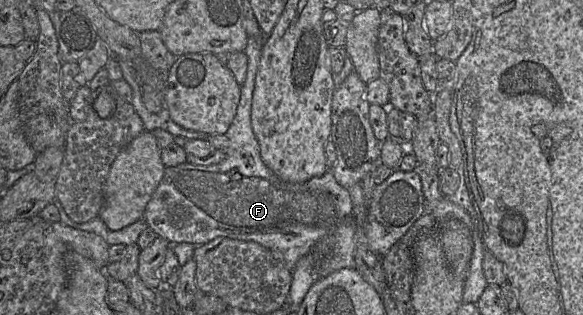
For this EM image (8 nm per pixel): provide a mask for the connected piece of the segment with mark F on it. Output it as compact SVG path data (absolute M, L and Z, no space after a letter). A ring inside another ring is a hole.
M248 37L248 43L244 50L248 58L247 76L245 82L241 86L240 100L236 110L235 117L231 125L229 126L227 132L225 133L225 135L231 141L232 154L226 155L226 158L223 161L215 165L195 165L186 161L177 166L165 167L163 178L160 181L155 192L153 193L151 199L146 205L143 218L147 222L148 226L150 226L158 236L167 239L171 243L171 245L186 242L199 246L206 244L218 237L238 239L242 241L254 241L273 251L283 260L284 264L288 269L293 270L299 259L303 257L305 254L307 254L311 247L317 241L319 241L320 239L325 237L329 232L331 232L341 220L348 217L352 217L353 206L348 190L337 183L333 176L332 170L328 169L322 176L313 177L304 183L291 183L283 181L278 176L276 176L261 159L259 143L256 139L256 136L253 132L251 125L252 97L255 86L255 77L257 74L261 58L261 49L262 46L258 41L256 41L256 39Z

